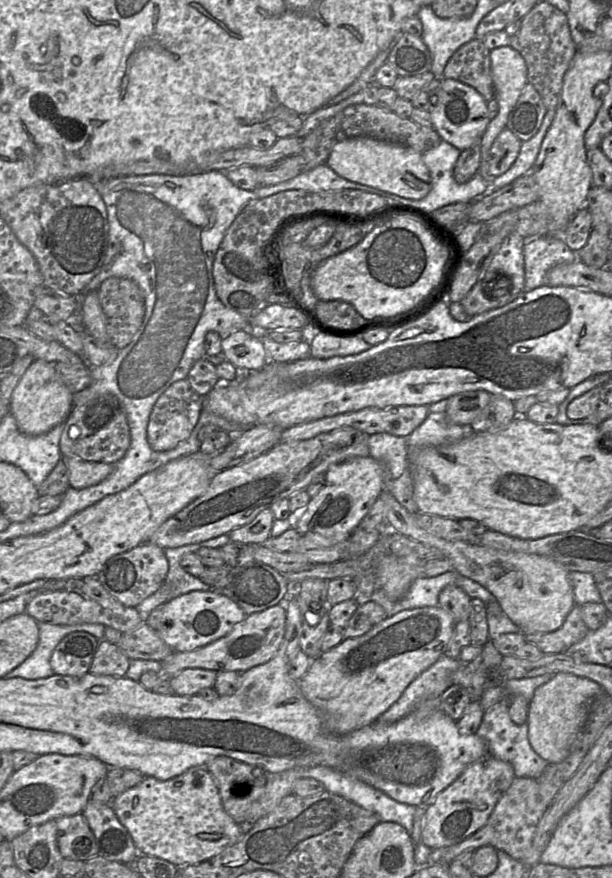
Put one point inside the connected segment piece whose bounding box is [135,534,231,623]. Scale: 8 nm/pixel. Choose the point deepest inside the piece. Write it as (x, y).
(177, 582)

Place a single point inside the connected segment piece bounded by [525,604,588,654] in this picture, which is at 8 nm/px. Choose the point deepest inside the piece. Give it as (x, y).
(573, 629)

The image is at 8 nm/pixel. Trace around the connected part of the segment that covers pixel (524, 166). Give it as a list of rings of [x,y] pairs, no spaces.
[[[556,109],[547,110],[537,133],[526,141],[522,141],[519,155],[512,166],[493,180],[496,190],[509,185],[520,176],[530,172],[539,154],[543,139],[552,124]]]

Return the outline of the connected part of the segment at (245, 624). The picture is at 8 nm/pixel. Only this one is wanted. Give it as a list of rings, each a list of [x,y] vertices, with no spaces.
[[[281,604],[262,612],[246,615],[224,637],[193,651],[173,652],[161,662],[162,674],[169,678],[188,668],[243,673],[255,666],[268,662],[274,657],[284,639],[285,627],[286,611]]]

